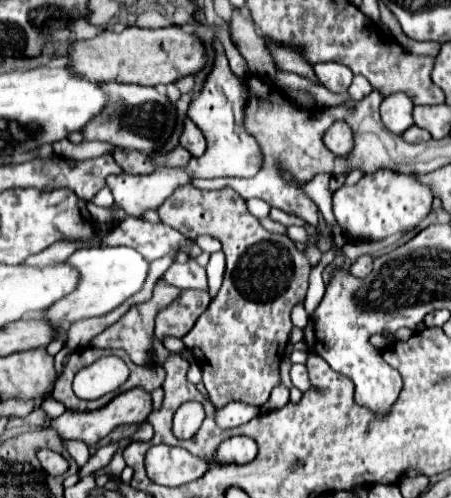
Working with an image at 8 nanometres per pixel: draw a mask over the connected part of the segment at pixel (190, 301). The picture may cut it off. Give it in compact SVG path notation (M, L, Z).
M183 290L183 298L179 298L179 304L171 304L158 314L154 335L160 341L168 335L182 338L191 330L209 302L211 296L207 290Z

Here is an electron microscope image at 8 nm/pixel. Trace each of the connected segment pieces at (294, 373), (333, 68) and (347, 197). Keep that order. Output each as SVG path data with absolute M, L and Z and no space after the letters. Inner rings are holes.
M293 364L293 368L291 368L291 380L293 380L293 386L299 388L301 392L305 392L309 388L309 376L307 376L305 364Z
M321 62L321 64L315 64L315 74L319 76L321 84L335 92L335 94L343 94L347 92L349 84L351 84L351 78L353 78L353 72L343 66L343 64L337 64L337 62Z
M377 170L363 176L353 186L341 186L333 193L333 214L349 242L383 242L385 238L417 228L431 212L431 188L421 184L415 174Z

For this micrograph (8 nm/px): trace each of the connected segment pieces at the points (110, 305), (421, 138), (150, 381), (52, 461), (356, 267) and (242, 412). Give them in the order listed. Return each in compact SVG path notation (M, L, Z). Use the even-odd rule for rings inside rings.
M99 247L85 248L85 250L77 250L67 264L79 268L81 274L81 282L79 288L75 288L75 292L71 292L71 296L65 296L63 300L59 300L57 304L53 304L45 316L49 320L55 320L55 324L59 322L77 322L83 318L93 318L93 316L105 316L111 310L115 310L117 306L121 306L127 298L131 298L133 294L137 294L145 280L150 267L140 254L129 247Z
M411 126L409 130L403 132L403 140L409 142L409 144L415 144L415 142L427 142L427 140L431 140L431 136L427 134L427 130L417 128L417 126Z
M127 360L127 366L131 370L129 374L129 380L117 390L117 392L125 392L129 390L131 386L143 386L147 392L153 392L155 388L159 388L163 384L163 378L165 378L165 372L161 368L141 368L141 366L135 366L131 364L131 360Z
M48 448L43 449L37 451L37 457L39 458L43 470L45 470L47 474L53 476L65 473L68 469L68 462L65 459L60 458L60 454Z
M361 256L355 264L351 264L351 274L353 274L355 278L365 278L365 276L369 276L371 270L373 270L373 260L371 260L371 256Z
M231 402L225 408L217 410L215 420L219 422L221 428L227 430L227 428L235 428L235 426L241 426L241 424L249 422L257 414L259 414L257 406L251 406L251 404L245 404L245 402Z

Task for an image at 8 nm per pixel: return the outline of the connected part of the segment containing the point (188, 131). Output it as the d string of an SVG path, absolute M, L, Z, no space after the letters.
M191 120L185 122L185 130L183 130L183 134L181 134L181 146L183 146L193 158L203 156L205 150L207 150L207 144L205 144L205 138L203 138L201 130L199 130Z

